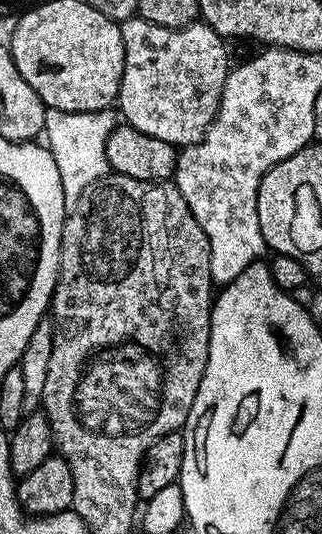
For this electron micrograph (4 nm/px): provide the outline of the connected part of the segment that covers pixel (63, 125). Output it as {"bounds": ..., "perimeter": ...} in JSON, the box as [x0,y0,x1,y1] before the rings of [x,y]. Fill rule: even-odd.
{"bounds":[43,109,117,208],"perimeter":[[[110,109],[68,114],[60,110],[47,110],[43,125],[45,145],[53,160],[57,160],[57,172],[61,172],[61,188],[65,192],[65,204],[69,208],[81,200],[81,192],[85,192],[89,184],[101,180],[109,173],[105,144],[117,125],[116,115],[111,113]]]}

